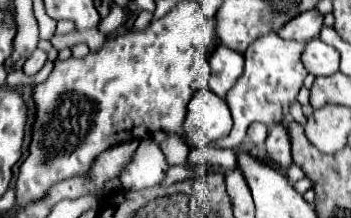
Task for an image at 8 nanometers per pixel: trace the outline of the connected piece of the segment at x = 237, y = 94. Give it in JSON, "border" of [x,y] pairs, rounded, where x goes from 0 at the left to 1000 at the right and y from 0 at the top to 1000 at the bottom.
{"border":[[[764,151],[758,170],[741,170],[735,188],[724,188],[724,206],[712,206],[712,225],[701,234],[701,307],[684,353],[689,390],[672,390],[644,436],[667,583],[650,628],[610,651],[610,674],[672,683],[672,665],[701,647],[701,592],[712,564],[741,555],[752,573],[775,573],[821,528],[821,491],[843,454],[877,344],[872,307],[860,298],[860,234],[866,197],[809,188],[786,151]]]}

